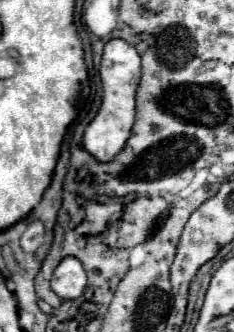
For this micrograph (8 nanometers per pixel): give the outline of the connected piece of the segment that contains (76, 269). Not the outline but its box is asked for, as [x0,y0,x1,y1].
[50,257,86,299]

